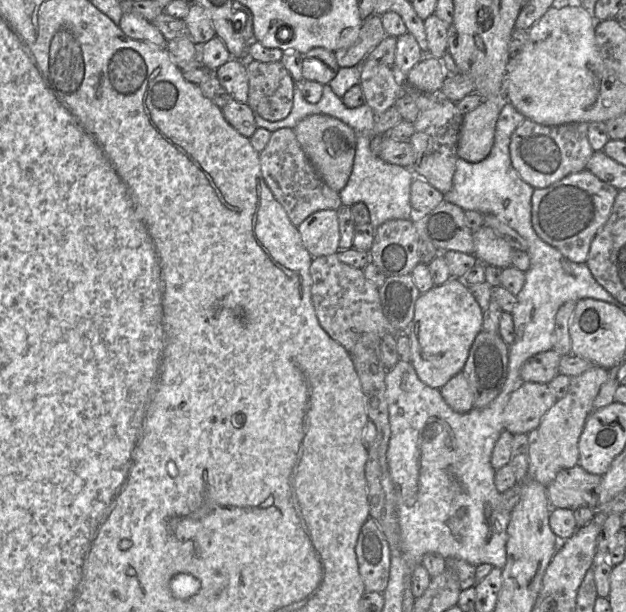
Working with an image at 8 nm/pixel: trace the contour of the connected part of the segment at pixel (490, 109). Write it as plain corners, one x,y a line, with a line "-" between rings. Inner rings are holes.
505,92
484,99
475,109
463,115
457,143
459,158
477,163
490,153
495,126
503,106
509,102

